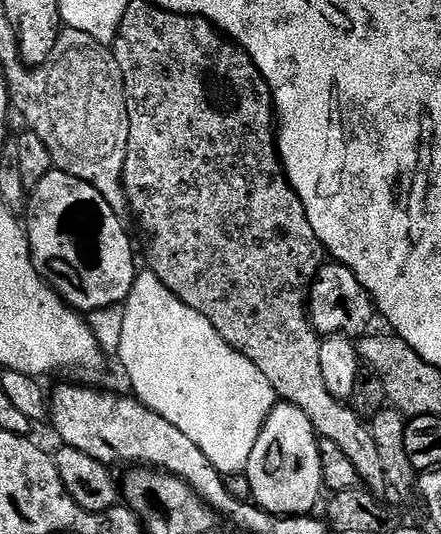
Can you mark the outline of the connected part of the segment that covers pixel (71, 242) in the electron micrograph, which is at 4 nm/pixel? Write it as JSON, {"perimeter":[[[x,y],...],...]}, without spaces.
{"perimeter":[[[53,168],[44,176],[39,185],[28,197],[28,236],[30,239],[30,258],[36,271],[46,280],[46,284],[62,296],[62,300],[72,309],[83,315],[89,315],[104,307],[122,305],[132,291],[136,276],[134,269],[134,249],[130,246],[130,237],[122,226],[123,218],[87,181],[73,177],[63,169]]]}

